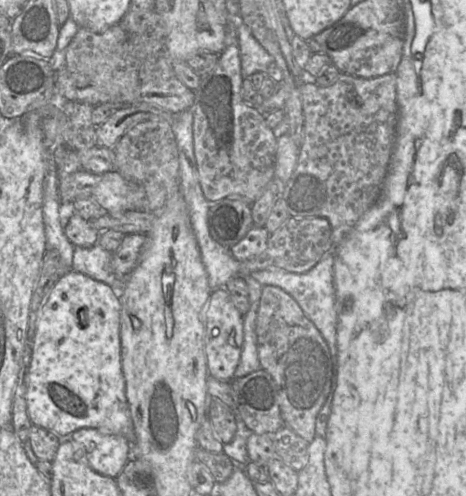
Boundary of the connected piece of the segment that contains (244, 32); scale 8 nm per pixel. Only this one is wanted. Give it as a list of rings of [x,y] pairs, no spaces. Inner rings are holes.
[[[244,23],[237,27],[237,40],[243,79],[255,72],[265,73],[268,65],[274,59],[255,39],[251,30]]]

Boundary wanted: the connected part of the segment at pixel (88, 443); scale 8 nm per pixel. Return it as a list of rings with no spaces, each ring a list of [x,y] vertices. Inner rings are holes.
[[[80,428],[71,434],[70,440],[74,445],[75,458],[104,476],[116,478],[132,457],[132,443],[122,435]]]

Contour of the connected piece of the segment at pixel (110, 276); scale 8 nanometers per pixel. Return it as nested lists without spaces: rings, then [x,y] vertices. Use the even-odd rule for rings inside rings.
[[[98,244],[90,248],[75,247],[72,270],[120,291],[126,277],[118,277],[114,273],[112,259],[113,253]]]

